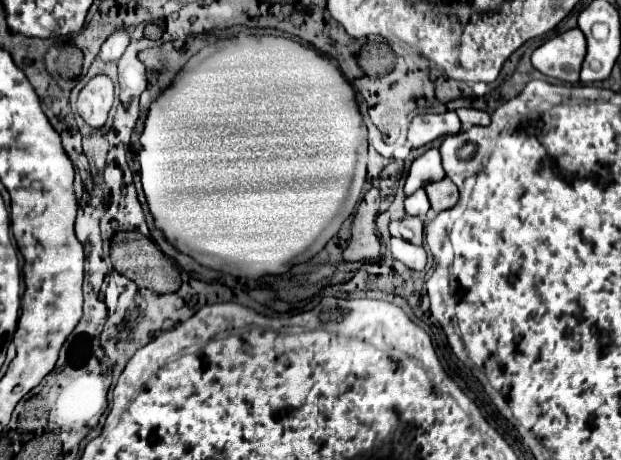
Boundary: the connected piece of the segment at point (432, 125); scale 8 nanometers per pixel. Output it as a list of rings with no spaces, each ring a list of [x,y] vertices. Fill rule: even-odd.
[[[446,111],[440,115],[416,115],[408,129],[408,141],[412,147],[422,147],[432,143],[438,137],[452,135],[460,131],[460,119],[454,111]]]

